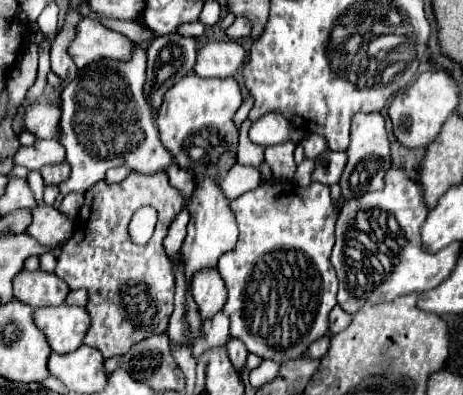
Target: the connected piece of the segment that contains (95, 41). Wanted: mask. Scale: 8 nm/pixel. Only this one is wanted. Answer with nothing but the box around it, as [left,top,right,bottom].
[69,19,135,69]

